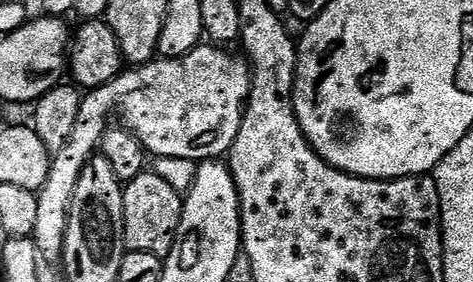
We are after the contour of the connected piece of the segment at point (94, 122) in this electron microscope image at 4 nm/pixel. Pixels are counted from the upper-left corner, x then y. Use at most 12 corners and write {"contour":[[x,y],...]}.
{"contour":[[200,44],[91,89],[37,191],[57,263],[108,116],[155,159],[229,155],[251,69]]}

